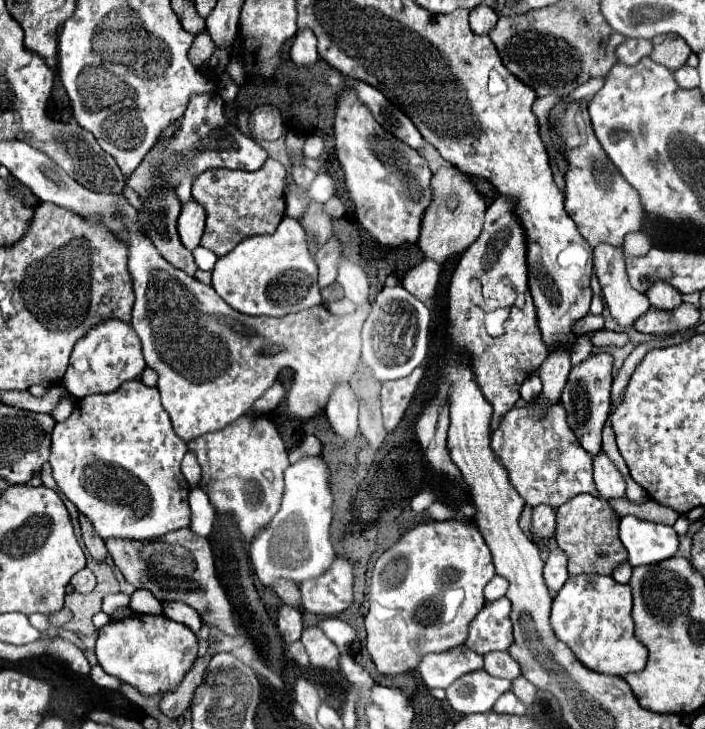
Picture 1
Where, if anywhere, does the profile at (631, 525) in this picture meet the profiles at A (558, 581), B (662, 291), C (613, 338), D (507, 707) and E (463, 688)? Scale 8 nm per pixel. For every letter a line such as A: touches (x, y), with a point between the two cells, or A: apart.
A: apart
B: apart
C: apart
D: apart
E: apart

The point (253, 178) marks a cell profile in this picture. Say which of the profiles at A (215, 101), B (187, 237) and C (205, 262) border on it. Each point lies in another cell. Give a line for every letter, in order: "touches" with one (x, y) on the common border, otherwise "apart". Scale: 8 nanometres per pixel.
A: touches (233, 168)
B: touches (206, 216)
C: touches (209, 249)

